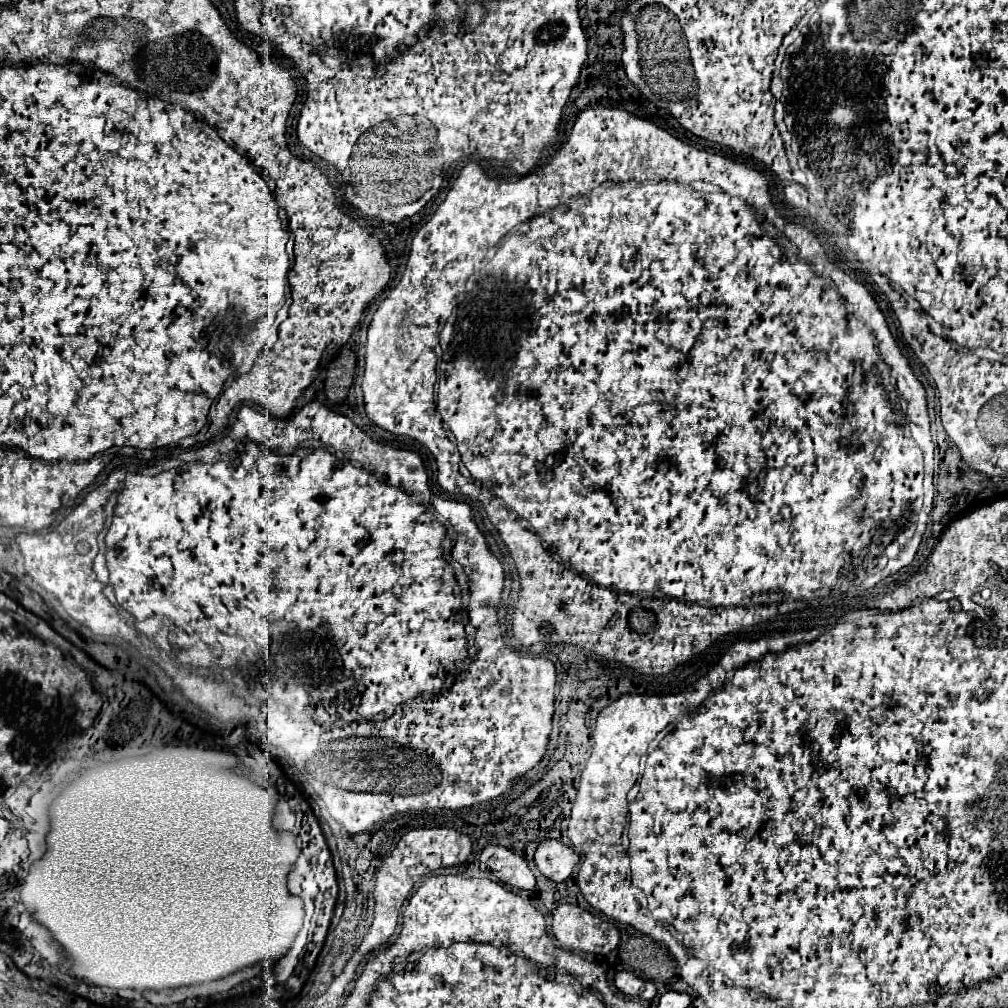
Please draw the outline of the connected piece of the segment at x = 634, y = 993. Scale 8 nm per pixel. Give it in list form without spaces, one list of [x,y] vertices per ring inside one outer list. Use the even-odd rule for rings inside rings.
[[[618,972],[614,978],[614,984],[620,992],[632,998],[644,998],[652,1000],[656,996],[656,986],[650,980],[642,980],[632,972]]]

